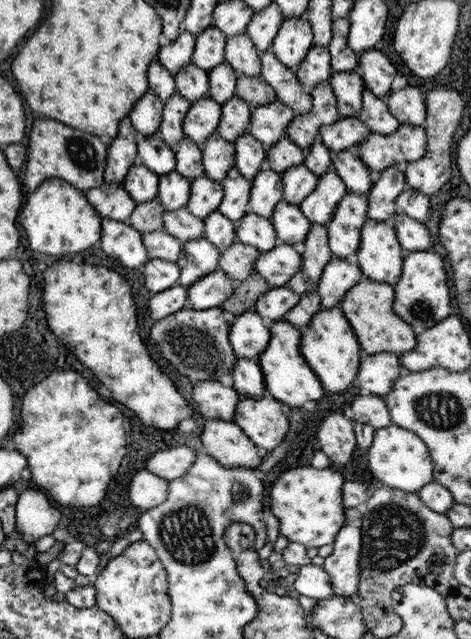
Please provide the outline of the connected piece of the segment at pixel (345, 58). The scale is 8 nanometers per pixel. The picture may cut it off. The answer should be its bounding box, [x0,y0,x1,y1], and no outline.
[327,17,358,73]

